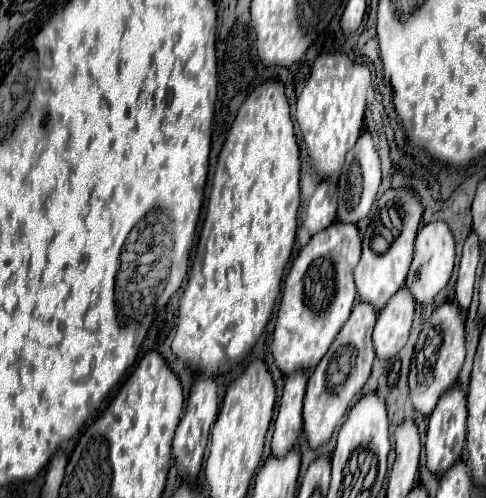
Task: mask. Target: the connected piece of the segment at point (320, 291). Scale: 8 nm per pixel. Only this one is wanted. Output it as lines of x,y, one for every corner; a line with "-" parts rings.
334,222
326,230
314,234
296,256
282,288
272,342
272,356
282,374
316,368
348,320
356,300
354,268
360,260
360,246
362,240
356,224

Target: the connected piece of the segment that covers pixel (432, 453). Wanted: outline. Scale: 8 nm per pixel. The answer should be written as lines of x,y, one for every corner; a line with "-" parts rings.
454,386
446,394
442,394
434,412
430,414
426,444
424,444
426,458
428,458
426,466
432,474
444,474
462,456
464,444
466,444
466,416
468,416
466,392
460,386

